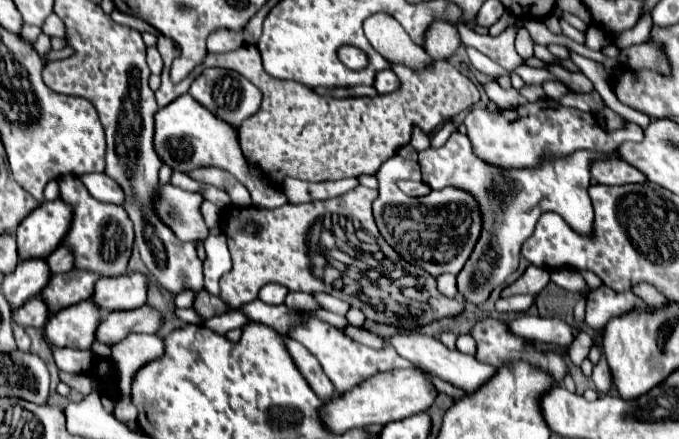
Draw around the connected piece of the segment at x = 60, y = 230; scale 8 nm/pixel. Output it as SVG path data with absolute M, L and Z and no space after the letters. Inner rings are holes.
M42 201L16 229L18 259L46 259L58 247L58 239L66 235L70 207L56 201Z

